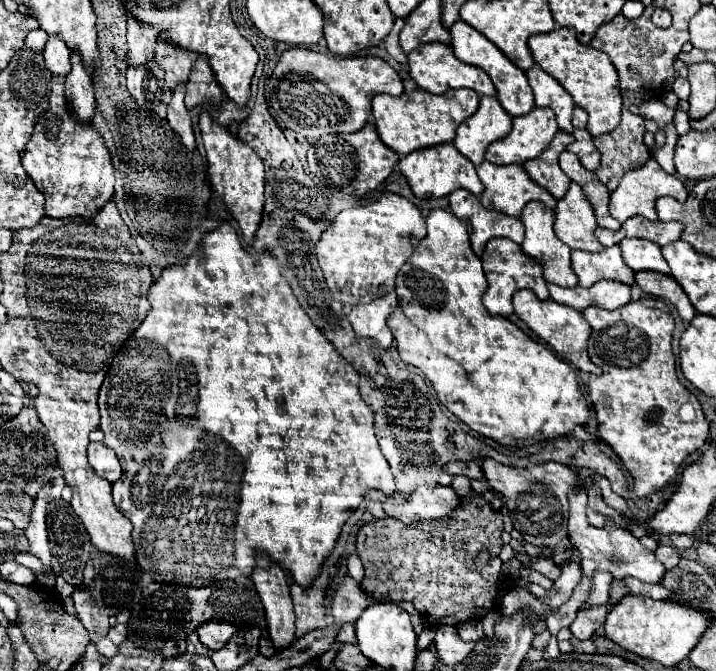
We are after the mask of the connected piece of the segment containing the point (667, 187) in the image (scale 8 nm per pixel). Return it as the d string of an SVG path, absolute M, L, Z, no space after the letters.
M650 157L640 169L630 171L628 175L624 175L624 177L620 179L616 191L610 195L610 207L608 207L608 211L610 211L610 215L612 215L614 219L618 219L620 223L624 223L626 219L634 217L634 215L642 215L642 217L646 217L646 219L650 219L650 221L656 221L654 203L656 203L658 197L664 197L664 195L674 197L674 199L680 201L680 203L684 203L686 197L688 197L686 187L682 185L682 181L680 181L676 175L668 175L668 173L656 163L656 159Z

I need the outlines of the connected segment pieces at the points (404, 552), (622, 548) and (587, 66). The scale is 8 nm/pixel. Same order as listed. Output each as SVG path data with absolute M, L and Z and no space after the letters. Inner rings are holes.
M478 497L466 499L452 517L444 519L444 523L414 523L412 527L404 527L404 523L386 517L376 519L374 523L364 525L358 531L356 551L366 567L366 577L362 581L362 589L378 599L378 601L410 601L420 615L424 615L426 623L436 625L458 625L464 621L480 621L488 611L496 607L498 597L498 581L500 581L500 567L502 561L498 557L502 549L502 513L492 511L492 507ZM480 553L490 553L490 563L484 569L472 569L472 559Z
M574 491L570 495L570 519L568 519L568 537L572 547L580 553L580 565L584 569L584 575L592 575L596 569L608 571L614 579L624 579L624 577L636 577L646 583L660 583L664 579L664 565L656 559L652 551L648 551L630 531L616 527L614 523L606 523L604 527L592 527L586 521L586 509L588 497L584 491Z
M560 27L550 33L532 35L528 39L528 47L532 51L534 61L560 85L572 95L574 103L580 105L588 113L588 131L592 137L604 135L614 131L614 127L620 123L620 111L622 111L622 97L618 89L618 75L616 69L610 65L608 55L596 51L590 45L582 45L576 39L576 33L572 29Z

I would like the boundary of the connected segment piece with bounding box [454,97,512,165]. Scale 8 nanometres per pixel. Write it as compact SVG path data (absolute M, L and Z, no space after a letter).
M480 97L478 111L468 117L456 131L454 145L474 165L484 161L486 147L496 139L508 135L512 117L500 107L496 97Z

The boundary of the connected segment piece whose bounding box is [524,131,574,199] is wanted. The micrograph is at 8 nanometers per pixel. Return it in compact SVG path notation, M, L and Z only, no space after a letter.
M558 131L552 139L552 143L542 151L542 155L538 155L536 159L530 159L524 163L526 173L530 175L530 179L534 183L538 183L540 187L544 187L550 195L554 195L554 199L562 199L564 191L568 191L568 175L560 169L558 165L558 157L560 153L574 141L574 137L570 133Z

